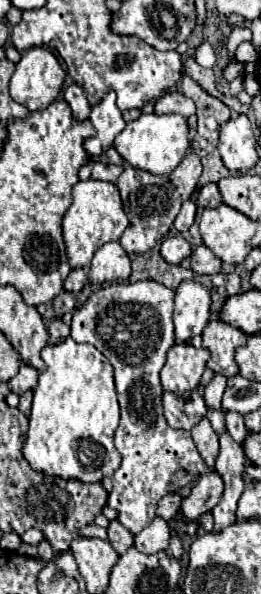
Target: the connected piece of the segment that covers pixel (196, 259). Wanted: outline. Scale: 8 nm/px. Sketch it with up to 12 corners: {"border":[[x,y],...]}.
{"border":[[206,245],[192,253],[192,271],[220,273],[222,261]]}

